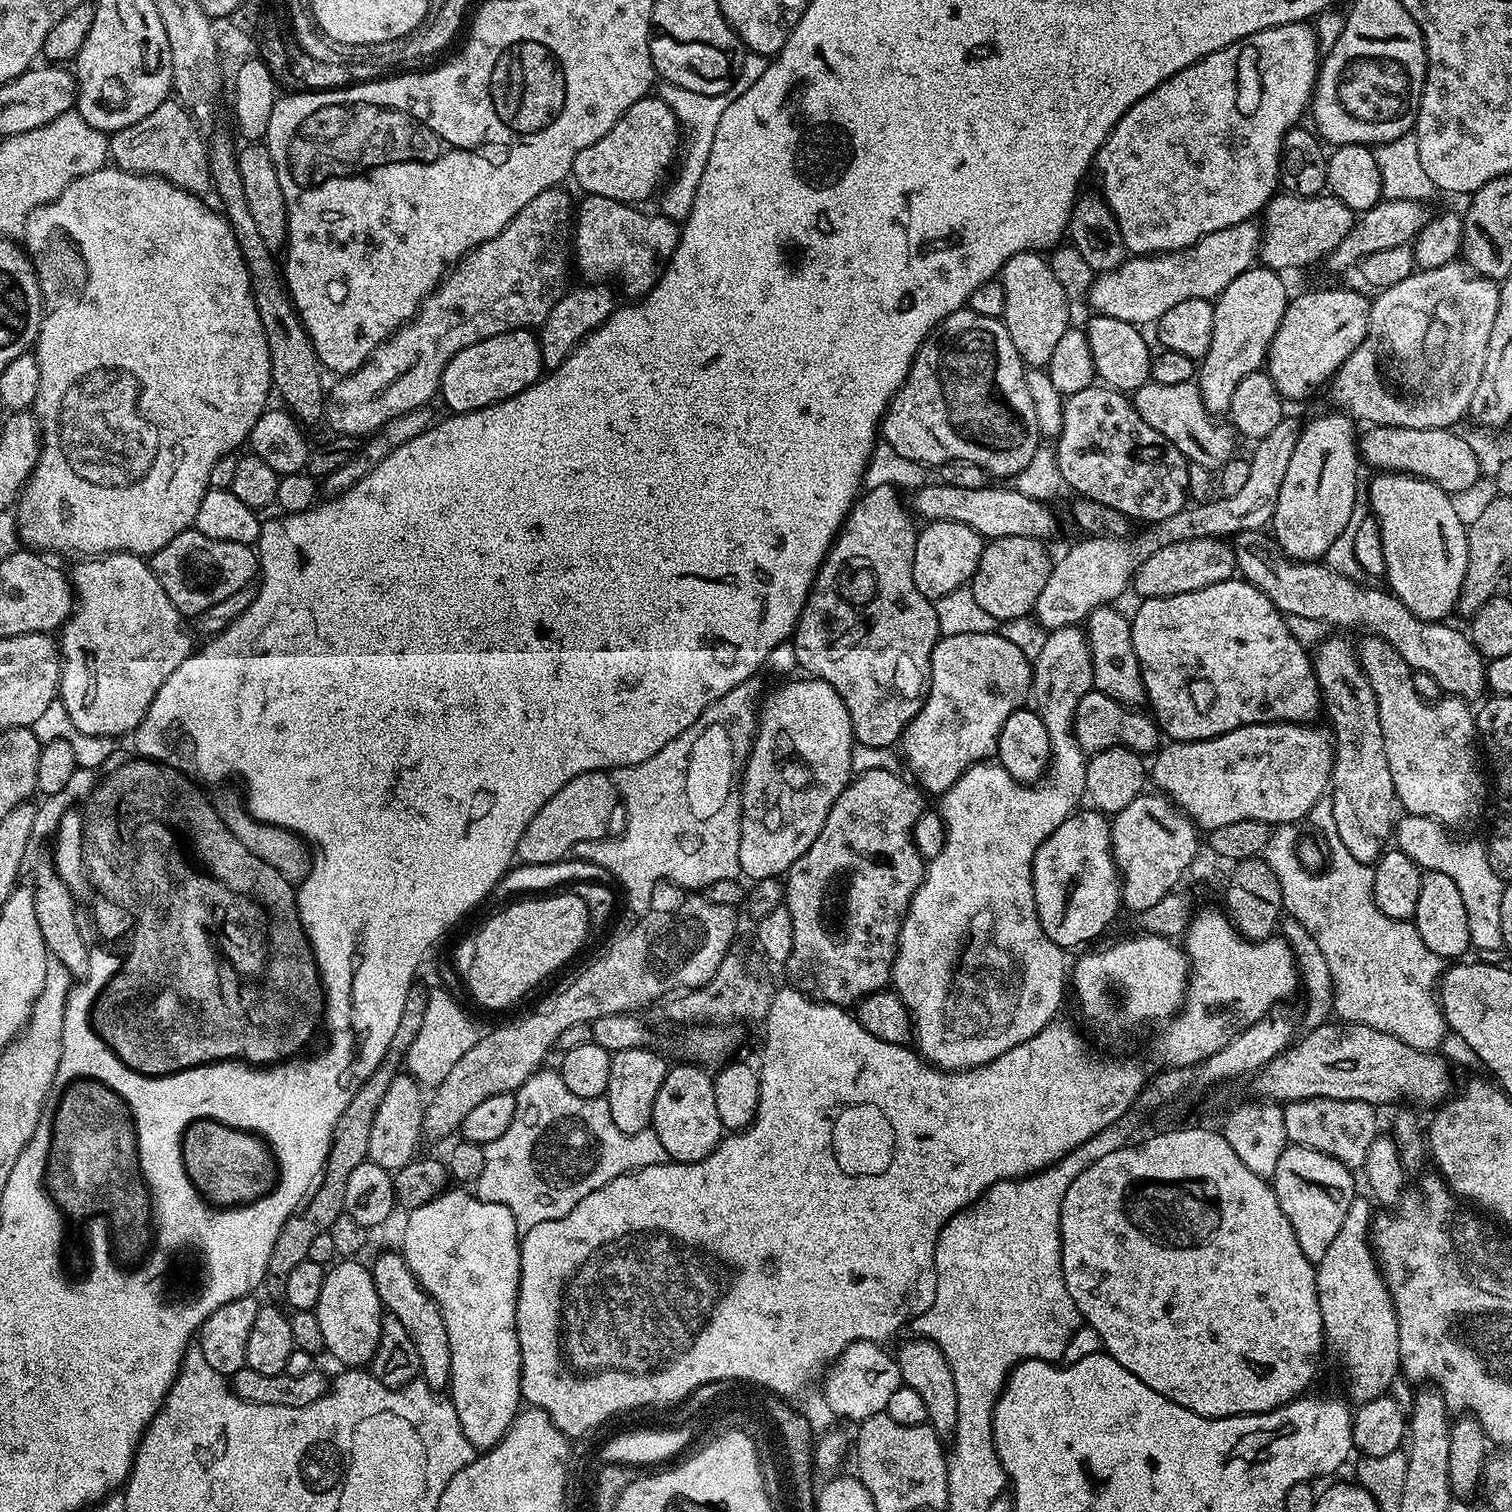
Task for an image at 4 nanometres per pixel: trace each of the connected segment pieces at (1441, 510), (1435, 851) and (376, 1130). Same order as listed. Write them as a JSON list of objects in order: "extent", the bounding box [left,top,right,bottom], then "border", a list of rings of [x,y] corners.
[{"extent":[1368,472,1468,622],"border":[[[1380,472],[1368,488],[1368,500],[1372,503],[1371,515],[1380,527],[1382,554],[1388,567],[1387,587],[1392,595],[1418,618],[1444,622],[1451,612],[1457,611],[1460,591],[1464,589],[1466,562],[1468,561],[1468,529],[1466,520],[1460,517],[1456,504],[1449,493],[1429,480],[1408,476],[1405,472]]]},{"extent":[1394,815,1504,952],"border":[[[1401,815],[1394,824],[1394,844],[1400,851],[1415,860],[1424,870],[1442,870],[1450,874],[1458,894],[1462,894],[1462,906],[1466,906],[1468,929],[1472,939],[1471,947],[1481,948],[1484,952],[1503,949],[1502,926],[1498,922],[1498,906],[1502,902],[1504,884],[1500,877],[1490,870],[1488,854],[1483,843],[1476,840],[1464,840],[1459,844],[1452,840],[1453,833],[1437,820],[1425,816]]]},{"extent":[368,1074,426,1174],"border":[[[397,1074],[382,1097],[378,1114],[374,1114],[374,1126],[370,1126],[370,1150],[368,1160],[382,1166],[382,1170],[395,1174],[402,1170],[417,1155],[416,1147],[424,1131],[424,1109],[426,1096],[421,1085],[411,1074]]]}]

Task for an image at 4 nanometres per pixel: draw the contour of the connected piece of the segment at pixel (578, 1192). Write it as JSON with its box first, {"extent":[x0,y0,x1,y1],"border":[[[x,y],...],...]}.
{"extent":[474,1070,669,1230],"border":[[[537,1070],[521,1088],[516,1089],[514,1119],[502,1138],[494,1138],[494,1142],[483,1145],[482,1174],[474,1182],[474,1195],[482,1202],[498,1202],[506,1206],[506,1210],[514,1214],[514,1222],[520,1230],[570,1214],[586,1194],[594,1194],[594,1190],[606,1186],[606,1182],[614,1182],[614,1178],[622,1174],[669,1163],[666,1146],[658,1142],[656,1132],[622,1134],[622,1130],[614,1126],[614,1118],[610,1118],[607,1099],[578,1098],[578,1094],[566,1090],[566,1082],[562,1082],[559,1071],[544,1071]]]}

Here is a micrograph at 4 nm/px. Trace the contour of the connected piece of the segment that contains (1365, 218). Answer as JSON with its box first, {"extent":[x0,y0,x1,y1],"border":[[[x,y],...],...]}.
{"extent":[1326,199,1430,272],"border":[[[1381,199],[1379,204],[1370,210],[1359,213],[1353,223],[1350,234],[1334,246],[1334,250],[1326,258],[1326,265],[1332,272],[1344,272],[1347,268],[1355,269],[1364,257],[1374,254],[1378,250],[1391,250],[1393,246],[1412,244],[1422,226],[1430,218],[1429,205],[1418,200]]]}

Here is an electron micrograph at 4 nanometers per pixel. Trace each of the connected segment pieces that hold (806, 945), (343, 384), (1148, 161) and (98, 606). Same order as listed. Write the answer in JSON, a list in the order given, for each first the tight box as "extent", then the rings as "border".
[{"extent":[784,770,926,1006],"border":[[[866,770],[849,780],[834,806],[830,806],[830,814],[826,814],[826,822],[810,850],[787,870],[784,904],[794,925],[794,948],[786,965],[787,983],[811,1000],[852,1006],[863,996],[889,987],[900,924],[924,880],[926,867],[912,841],[912,828],[926,810],[926,796],[915,783],[903,778],[885,770]]]},{"extent":[324,186,574,438],"border":[[[557,186],[546,190],[542,194],[538,194],[538,198],[534,198],[534,202],[530,202],[526,206],[522,206],[522,210],[516,217],[511,220],[506,226],[506,230],[502,230],[502,234],[498,234],[494,238],[490,238],[486,242],[482,242],[475,250],[468,253],[459,264],[455,265],[445,275],[444,279],[436,286],[436,290],[431,292],[420,305],[419,312],[412,317],[406,324],[401,324],[388,339],[383,340],[373,352],[368,355],[368,360],[356,372],[349,372],[341,375],[340,380],[336,385],[329,387],[326,392],[326,403],[324,406],[324,416],[328,424],[333,428],[333,433],[341,436],[354,436],[357,438],[367,438],[373,432],[386,422],[390,422],[396,416],[401,416],[407,412],[415,412],[423,409],[423,404],[428,404],[437,395],[440,386],[440,375],[446,366],[446,362],[450,362],[450,358],[454,358],[454,354],[458,354],[458,350],[466,350],[466,346],[474,346],[474,342],[482,342],[486,338],[494,338],[494,334],[502,334],[503,332],[513,332],[515,328],[535,329],[543,324],[544,319],[550,314],[550,310],[554,310],[556,303],[564,297],[564,293],[569,291],[570,283],[568,284],[568,264],[570,268],[570,253],[574,248],[574,200],[564,193],[563,187]]]},{"extent":[1094,22,1322,256],"border":[[[1290,22],[1286,26],[1258,30],[1258,34],[1250,34],[1222,50],[1211,52],[1203,60],[1178,70],[1178,74],[1163,80],[1157,88],[1150,90],[1150,94],[1134,102],[1134,106],[1130,106],[1126,114],[1122,114],[1122,118],[1113,126],[1094,161],[1095,171],[1100,171],[1099,191],[1118,222],[1125,249],[1132,256],[1158,256],[1181,252],[1183,248],[1190,248],[1198,243],[1206,234],[1214,234],[1218,230],[1226,230],[1230,226],[1241,224],[1244,220],[1252,220],[1255,212],[1256,215],[1263,213],[1264,205],[1278,192],[1280,153],[1284,146],[1284,135],[1301,123],[1300,115],[1303,112],[1305,115],[1309,111],[1321,60],[1322,49],[1316,40],[1315,27],[1308,22]]]},{"extent":[58,552,194,738],"border":[[[110,552],[103,556],[93,556],[84,558],[79,561],[81,564],[77,566],[73,572],[70,572],[72,581],[72,590],[74,593],[74,611],[68,617],[68,621],[64,627],[58,632],[58,647],[60,650],[60,687],[58,689],[58,699],[62,706],[66,708],[71,722],[78,730],[90,737],[109,736],[120,738],[127,734],[135,733],[136,727],[142,722],[142,718],[146,718],[146,710],[150,710],[150,702],[154,702],[154,694],[162,686],[162,682],[166,682],[166,678],[170,678],[170,674],[174,674],[174,670],[178,670],[178,666],[182,666],[182,662],[186,662],[186,658],[192,655],[194,651],[194,639],[191,631],[184,632],[185,621],[182,619],[182,613],[174,606],[174,602],[170,602],[170,598],[166,598],[166,590],[162,590],[162,586],[158,582],[158,578],[154,578],[151,563],[145,557],[135,556],[129,552]]]}]

